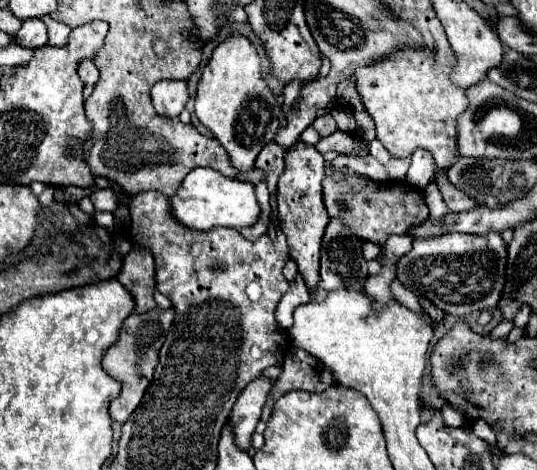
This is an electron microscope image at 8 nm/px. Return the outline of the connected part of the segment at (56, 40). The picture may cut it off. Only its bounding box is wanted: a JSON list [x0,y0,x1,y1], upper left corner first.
[43,17,71,47]

